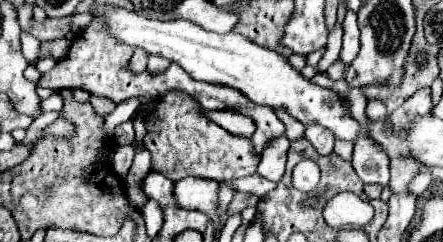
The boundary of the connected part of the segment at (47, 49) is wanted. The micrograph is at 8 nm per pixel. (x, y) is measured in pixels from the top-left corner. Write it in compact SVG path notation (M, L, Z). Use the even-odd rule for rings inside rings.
M56 38L56 40L48 40L48 42L42 42L40 44L40 56L36 58L36 62L44 56L52 56L56 62L62 60L66 56L66 40L64 38Z

